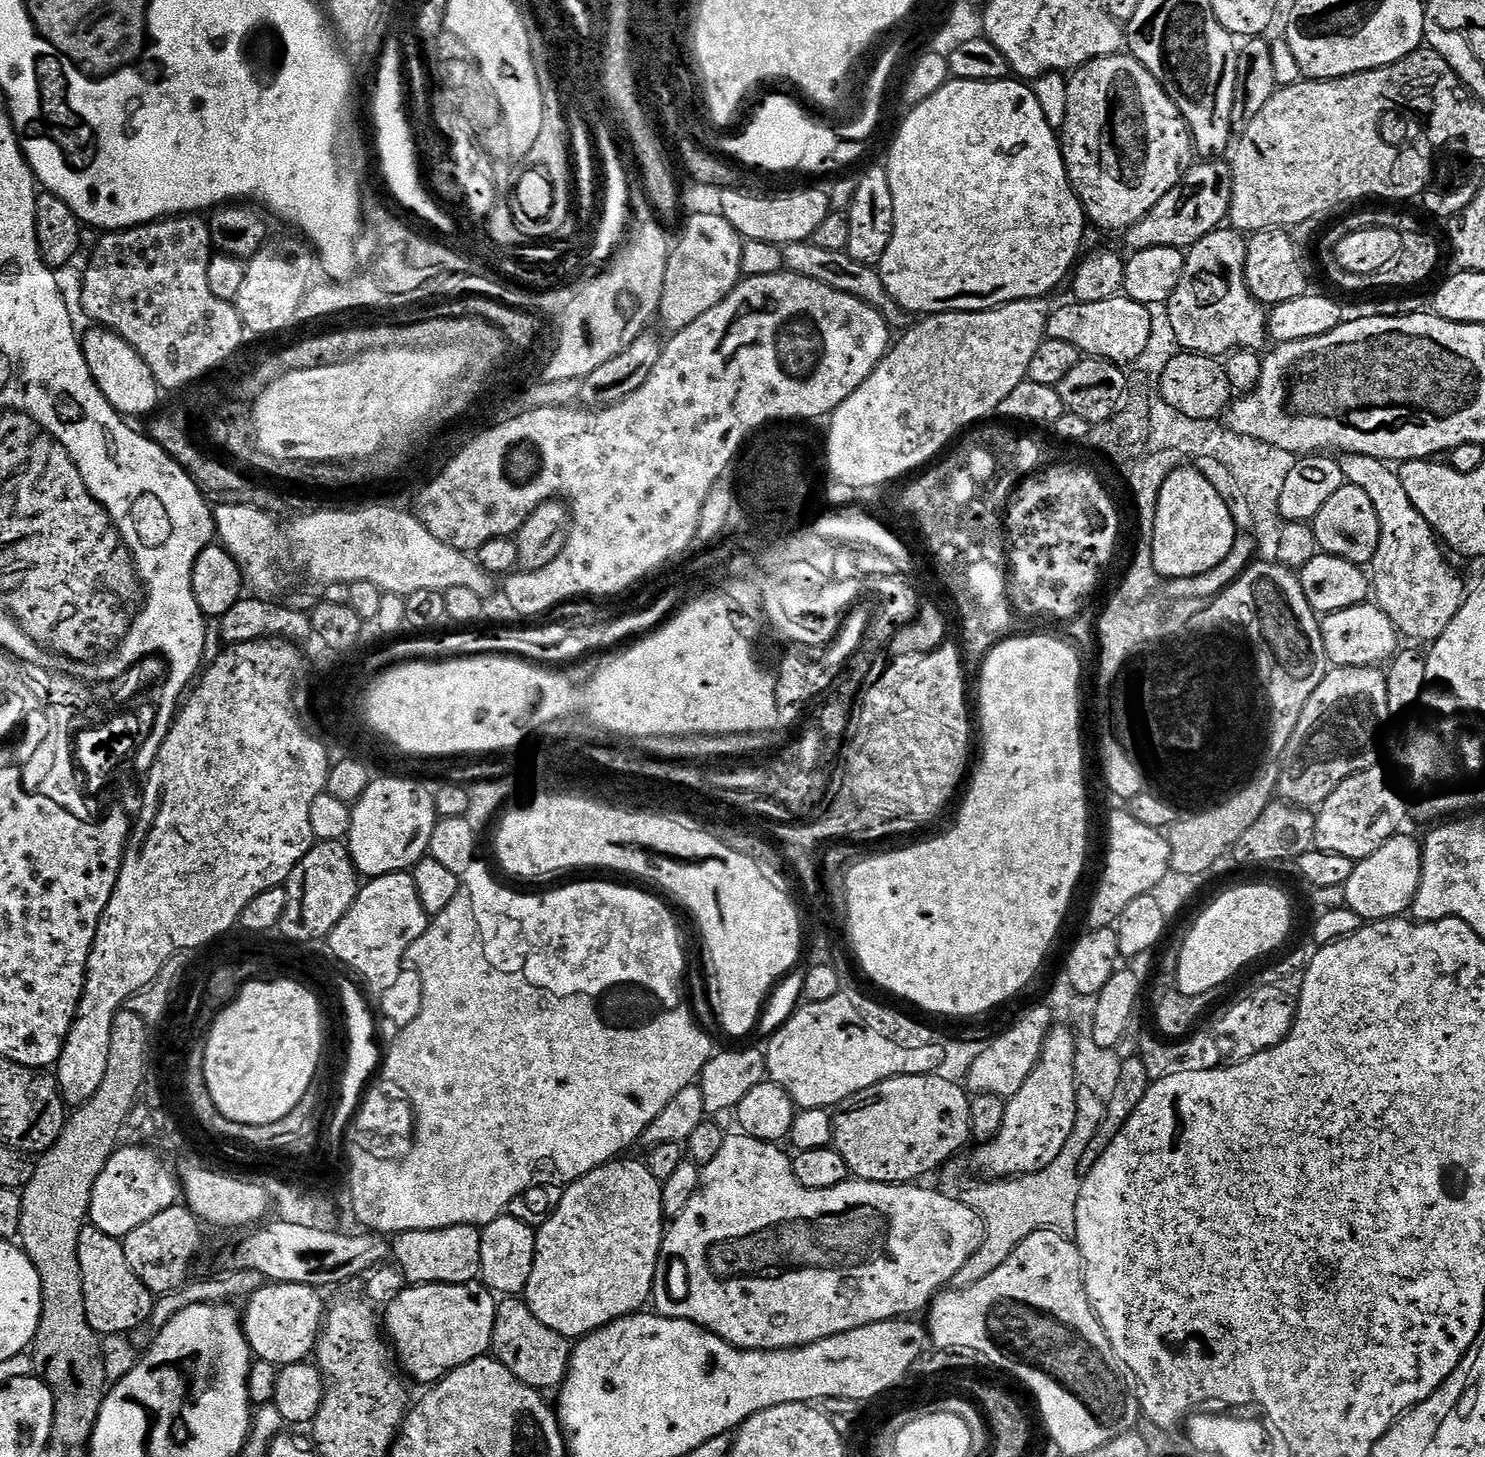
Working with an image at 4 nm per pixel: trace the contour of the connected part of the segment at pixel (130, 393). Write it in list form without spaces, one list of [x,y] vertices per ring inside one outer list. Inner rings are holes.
[[[92,326],[88,333],[83,333],[84,357],[86,366],[90,366],[90,374],[102,390],[102,394],[121,416],[144,416],[157,411],[156,403],[160,400],[162,389],[157,384],[150,366],[114,331],[103,326]],[[148,412],[148,413],[147,413]]]

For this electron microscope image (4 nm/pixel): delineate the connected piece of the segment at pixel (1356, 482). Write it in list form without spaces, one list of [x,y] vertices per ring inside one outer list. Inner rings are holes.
[[[1353,452],[1341,455],[1339,459],[1339,475],[1347,483],[1366,490],[1370,502],[1374,502],[1374,511],[1378,513],[1380,537],[1370,565],[1374,603],[1389,616],[1401,637],[1409,636],[1412,640],[1425,642],[1437,640],[1464,605],[1466,587],[1459,574],[1448,565],[1445,549],[1430,522],[1426,522],[1414,502],[1410,502],[1410,494],[1406,494],[1406,486],[1402,486],[1395,467],[1378,458]]]

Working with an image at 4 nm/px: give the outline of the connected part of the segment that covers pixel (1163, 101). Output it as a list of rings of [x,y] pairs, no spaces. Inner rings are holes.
[[[1117,54],[1114,56],[1103,56],[1097,60],[1092,60],[1089,64],[1081,64],[1068,76],[1068,93],[1066,94],[1066,120],[1064,127],[1059,129],[1058,139],[1060,148],[1064,152],[1064,165],[1068,171],[1068,181],[1072,183],[1072,189],[1076,191],[1076,196],[1080,203],[1084,205],[1084,214],[1089,221],[1092,220],[1100,228],[1120,228],[1127,230],[1136,224],[1147,212],[1166,198],[1170,190],[1183,178],[1185,171],[1192,167],[1194,163],[1194,149],[1192,146],[1192,135],[1174,102],[1166,94],[1166,90],[1146,70],[1132,57],[1131,54]]]

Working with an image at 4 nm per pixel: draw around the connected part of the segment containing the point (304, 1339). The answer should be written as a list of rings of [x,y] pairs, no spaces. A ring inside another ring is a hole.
[[[268,1282],[263,1285],[248,1300],[248,1305],[242,1308],[242,1323],[244,1337],[252,1348],[256,1360],[265,1360],[277,1366],[285,1364],[305,1363],[316,1351],[316,1339],[320,1337],[320,1329],[326,1315],[326,1304],[320,1301],[320,1296],[311,1284],[277,1284]]]

